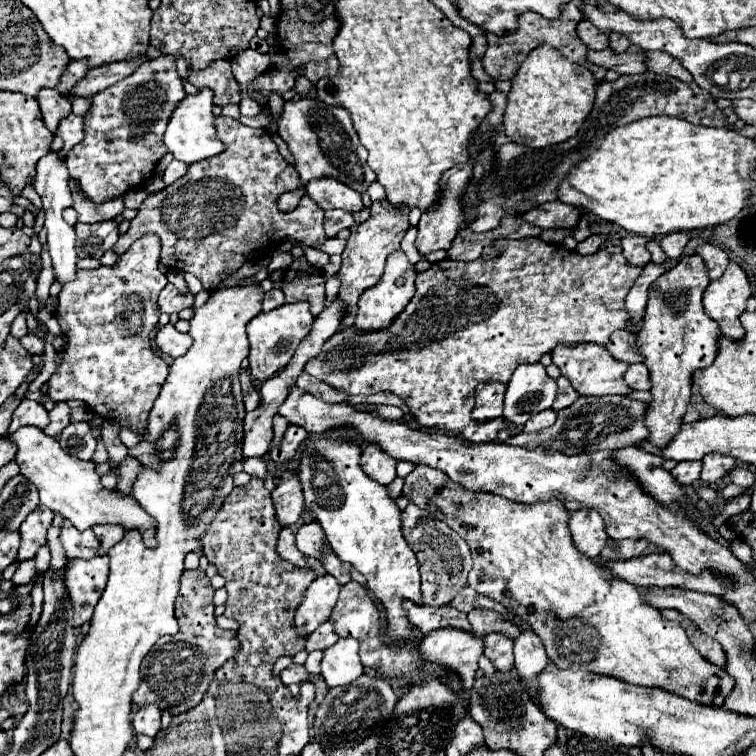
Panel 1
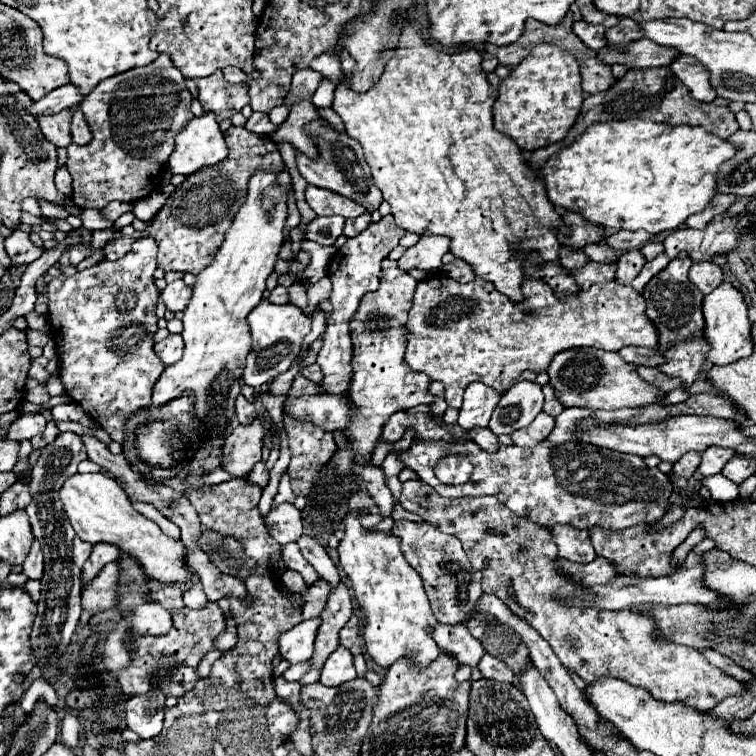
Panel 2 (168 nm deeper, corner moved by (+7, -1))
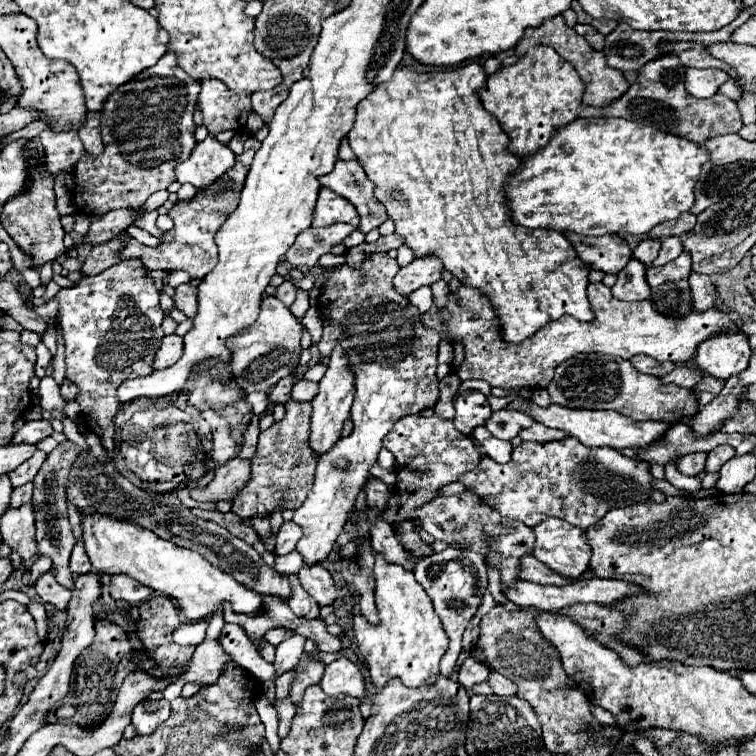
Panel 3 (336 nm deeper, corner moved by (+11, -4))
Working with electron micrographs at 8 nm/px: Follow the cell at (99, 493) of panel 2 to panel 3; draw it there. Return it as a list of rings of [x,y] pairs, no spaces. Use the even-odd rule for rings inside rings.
[[[99,510],[81,512],[81,540],[93,564],[91,572],[127,574],[147,588],[159,590],[161,594],[179,600],[179,608],[187,620],[209,618],[213,610],[223,608],[225,600],[231,602],[235,612],[257,614],[261,610],[261,596],[257,592],[245,588],[219,568],[213,568],[199,552],[169,544],[155,532],[133,524],[131,520],[119,520],[109,514],[101,514]]]

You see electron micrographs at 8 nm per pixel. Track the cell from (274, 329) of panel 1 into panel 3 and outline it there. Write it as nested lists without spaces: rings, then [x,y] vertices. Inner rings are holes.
[[[275,296],[263,298],[257,322],[245,332],[239,332],[237,336],[229,338],[229,350],[233,352],[231,368],[237,386],[243,392],[255,392],[255,390],[267,392],[281,378],[289,376],[299,364],[301,336],[303,336],[303,324],[299,322],[299,318],[295,318],[291,310],[285,304],[281,304],[281,300],[277,300]]]

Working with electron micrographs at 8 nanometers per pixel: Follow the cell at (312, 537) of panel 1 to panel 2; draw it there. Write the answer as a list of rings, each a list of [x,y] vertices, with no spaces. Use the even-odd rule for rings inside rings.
[[[303,535],[299,541],[297,541],[303,557],[319,571],[319,575],[329,583],[329,587],[333,589],[335,583],[341,581],[339,577],[339,571],[337,567],[333,565],[331,557],[327,555],[327,551],[323,549],[323,545],[317,541],[317,537],[309,537],[309,535]]]

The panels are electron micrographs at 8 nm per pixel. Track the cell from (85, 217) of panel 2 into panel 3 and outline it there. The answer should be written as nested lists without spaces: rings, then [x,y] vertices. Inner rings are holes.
[[[249,136],[243,146],[245,146],[245,150],[243,150],[243,154],[237,156],[235,166],[231,170],[227,170],[221,178],[217,178],[207,188],[199,188],[191,200],[175,202],[175,206],[167,212],[173,218],[175,226],[169,232],[165,232],[165,236],[161,236],[159,246],[155,246],[155,248],[141,246],[126,231],[121,232],[119,237],[125,246],[119,252],[119,258],[125,260],[125,258],[139,258],[141,256],[141,260],[145,262],[145,266],[149,270],[165,270],[165,272],[185,270],[191,278],[205,276],[217,264],[217,246],[213,242],[213,236],[221,228],[221,224],[227,220],[227,216],[237,208],[245,176],[249,172],[249,166],[253,162],[253,156],[255,156],[257,148],[261,146],[261,142],[255,136]]]

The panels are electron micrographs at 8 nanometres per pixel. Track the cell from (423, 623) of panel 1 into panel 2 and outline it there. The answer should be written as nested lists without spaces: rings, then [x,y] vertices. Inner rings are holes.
[[[437,625],[433,627],[433,639],[441,647],[443,653],[449,653],[459,661],[459,665],[477,667],[481,657],[485,655],[483,645],[461,625]]]

